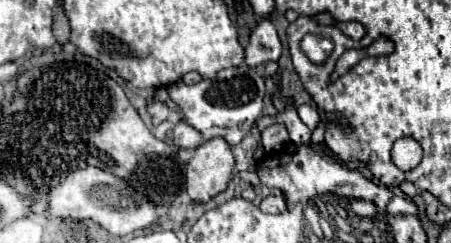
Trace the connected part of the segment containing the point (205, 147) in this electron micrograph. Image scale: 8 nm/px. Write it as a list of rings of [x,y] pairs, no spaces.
[[[212,138],[194,150],[186,166],[186,192],[192,202],[204,204],[224,192],[234,174],[234,154],[224,138]]]

